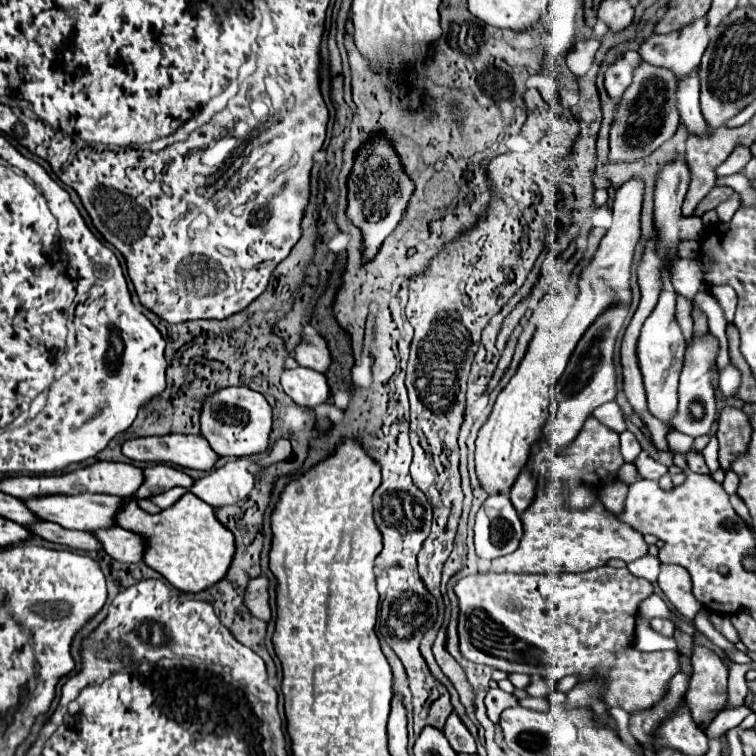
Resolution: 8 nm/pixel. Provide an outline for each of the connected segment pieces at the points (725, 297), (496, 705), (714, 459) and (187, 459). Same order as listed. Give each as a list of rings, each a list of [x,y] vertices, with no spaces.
[[[719,285],[719,286],[711,286],[709,289],[715,297],[717,297],[717,301],[721,303],[721,307],[723,307],[723,311],[725,311],[725,319],[727,321],[733,321],[733,313],[735,313],[735,305],[737,305],[737,293],[735,293],[735,289],[731,287],[731,285]]]
[[[499,687],[489,689],[487,697],[485,697],[485,707],[487,707],[487,715],[493,723],[499,723],[499,715],[509,709],[509,707],[517,707],[519,701],[515,695],[509,695],[505,691],[501,691]]]
[[[712,436],[709,442],[709,457],[706,457],[706,464],[709,467],[711,473],[720,468],[718,461],[718,449],[718,440],[715,436]]]
[[[175,433],[163,437],[129,439],[123,443],[123,455],[133,461],[171,463],[197,471],[211,471],[221,459],[203,437]]]

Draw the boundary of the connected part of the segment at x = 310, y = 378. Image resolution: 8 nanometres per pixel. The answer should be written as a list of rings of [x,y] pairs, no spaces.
[[[295,367],[287,369],[281,375],[281,385],[285,393],[301,407],[317,407],[325,403],[331,395],[331,389],[327,385],[327,377],[319,371],[305,369],[305,367]]]

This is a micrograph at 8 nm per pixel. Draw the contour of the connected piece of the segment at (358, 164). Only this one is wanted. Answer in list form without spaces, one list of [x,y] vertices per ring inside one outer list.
[[[373,141],[355,159],[355,167],[349,179],[349,219],[365,233],[365,257],[371,259],[383,239],[395,229],[403,217],[403,209],[413,193],[411,179],[399,169],[399,159],[387,141]]]

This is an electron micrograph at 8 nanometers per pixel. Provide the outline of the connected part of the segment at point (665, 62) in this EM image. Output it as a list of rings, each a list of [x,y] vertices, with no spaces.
[[[699,19],[679,31],[667,35],[651,35],[641,45],[639,55],[643,61],[655,67],[665,67],[677,79],[683,79],[699,67],[707,43],[707,19]]]

